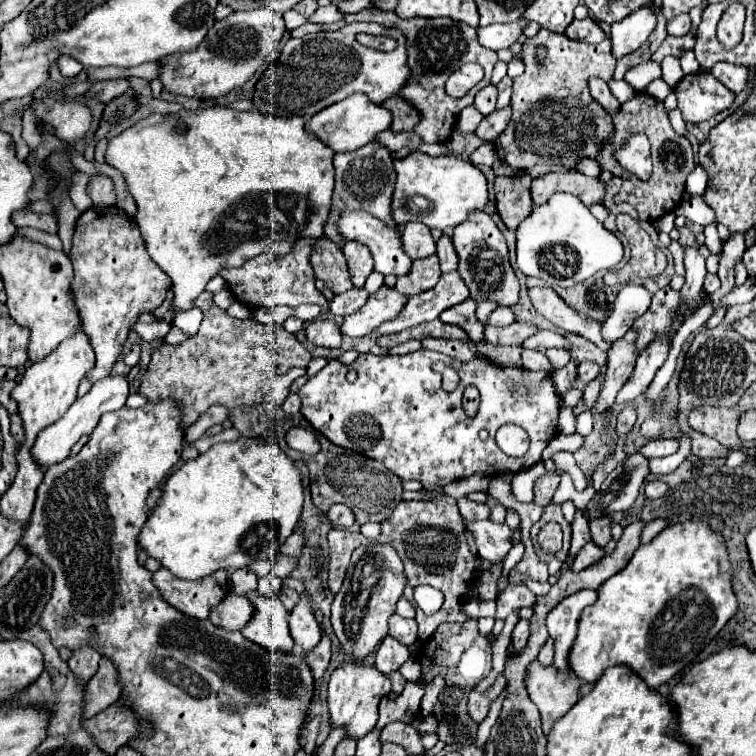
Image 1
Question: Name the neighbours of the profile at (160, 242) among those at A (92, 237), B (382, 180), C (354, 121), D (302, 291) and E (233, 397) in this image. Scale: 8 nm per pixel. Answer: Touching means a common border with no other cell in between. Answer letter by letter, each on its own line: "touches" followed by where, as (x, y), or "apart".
A: touches (149, 253)
B: touches (332, 194)
C: touches (319, 138)
D: touches (243, 263)
E: touches (197, 296)

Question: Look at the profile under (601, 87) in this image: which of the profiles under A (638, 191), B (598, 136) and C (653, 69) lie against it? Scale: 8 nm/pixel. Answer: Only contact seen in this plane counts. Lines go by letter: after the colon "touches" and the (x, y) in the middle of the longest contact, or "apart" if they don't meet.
A: touches (618, 112)
B: touches (593, 96)
C: apart

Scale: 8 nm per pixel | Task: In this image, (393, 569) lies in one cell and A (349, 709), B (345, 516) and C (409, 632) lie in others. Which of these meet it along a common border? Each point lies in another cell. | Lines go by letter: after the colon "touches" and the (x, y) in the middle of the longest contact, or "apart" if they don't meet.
A: touches (357, 661)
B: apart
C: touches (388, 622)

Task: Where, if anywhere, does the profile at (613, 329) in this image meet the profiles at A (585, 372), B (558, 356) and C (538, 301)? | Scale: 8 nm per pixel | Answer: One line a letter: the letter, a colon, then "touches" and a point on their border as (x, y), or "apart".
A: apart
B: apart
C: touches (602, 336)

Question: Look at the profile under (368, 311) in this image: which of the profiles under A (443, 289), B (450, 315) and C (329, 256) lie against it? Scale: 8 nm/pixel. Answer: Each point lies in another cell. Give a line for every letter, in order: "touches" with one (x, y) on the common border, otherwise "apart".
A: touches (394, 316)
B: apart
C: apart

